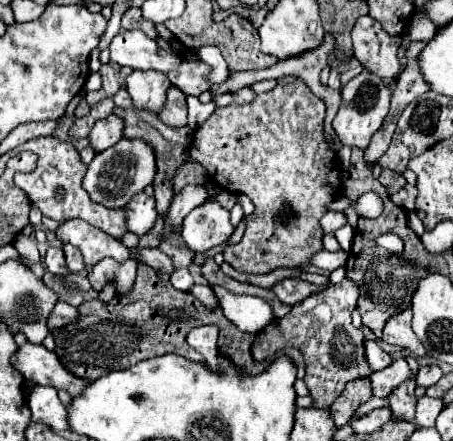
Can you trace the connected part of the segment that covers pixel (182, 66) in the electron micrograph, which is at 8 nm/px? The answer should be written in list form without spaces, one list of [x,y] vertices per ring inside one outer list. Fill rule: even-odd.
[[[121,31],[121,33],[117,33],[109,45],[109,51],[111,51],[111,61],[117,65],[127,65],[131,69],[155,69],[155,71],[165,73],[169,77],[169,81],[173,85],[177,85],[185,95],[201,95],[211,87],[205,81],[205,75],[209,73],[209,67],[205,63],[201,63],[201,61],[189,63],[189,61],[185,61],[185,57],[173,55],[173,53],[161,49],[157,45],[157,41],[147,37],[143,31]]]

